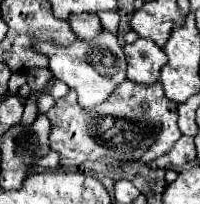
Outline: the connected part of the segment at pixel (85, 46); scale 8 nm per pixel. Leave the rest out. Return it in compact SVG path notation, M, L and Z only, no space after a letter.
M102 30L96 40L84 42L74 40L70 46L58 46L54 42L32 42L32 50L40 50L44 56L48 56L48 70L54 74L54 78L66 82L72 90L78 94L78 104L82 108L90 108L96 104L102 104L116 84L126 78L126 56L124 48L120 46L116 34Z

